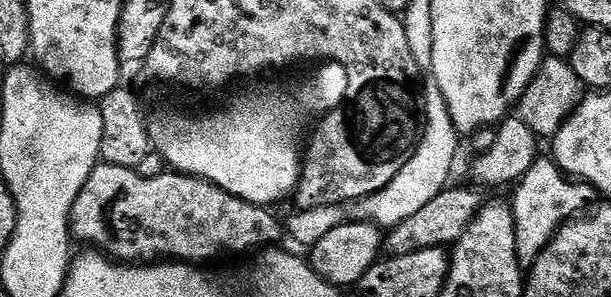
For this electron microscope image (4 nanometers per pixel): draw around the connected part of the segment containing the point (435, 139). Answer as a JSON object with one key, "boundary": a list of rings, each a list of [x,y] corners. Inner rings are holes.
{"boundary":[[[428,80],[422,86],[422,101],[424,103],[424,135],[410,160],[406,160],[406,168],[386,184],[377,194],[362,198],[359,202],[350,202],[343,206],[323,206],[313,210],[297,209],[296,215],[286,222],[286,234],[300,246],[311,248],[330,232],[330,228],[338,228],[344,222],[372,222],[381,228],[391,228],[402,224],[402,220],[410,220],[422,207],[430,204],[438,192],[449,185],[448,177],[452,174],[452,165],[456,162],[456,149],[462,142],[461,135],[456,133],[454,120],[450,120],[450,112],[446,108],[446,100],[438,88],[438,84]]]}

